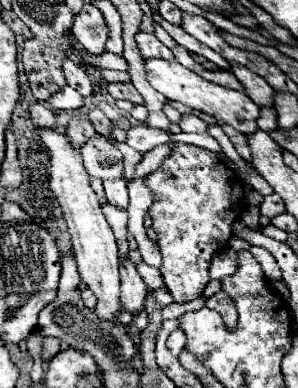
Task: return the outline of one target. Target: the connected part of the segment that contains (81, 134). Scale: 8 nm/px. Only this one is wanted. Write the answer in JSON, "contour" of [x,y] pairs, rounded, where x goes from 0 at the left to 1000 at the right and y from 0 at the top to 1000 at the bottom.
{"contour":[[[252,304],[225,320],[225,340],[218,340],[238,361],[238,371],[252,376],[252,387],[279,381],[279,366],[292,366],[292,356],[312,356],[319,330],[299,314],[299,304]]]}

